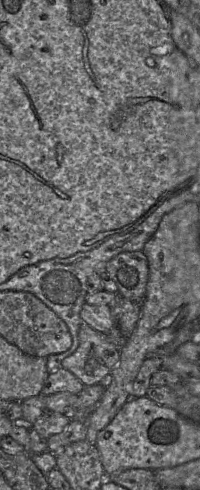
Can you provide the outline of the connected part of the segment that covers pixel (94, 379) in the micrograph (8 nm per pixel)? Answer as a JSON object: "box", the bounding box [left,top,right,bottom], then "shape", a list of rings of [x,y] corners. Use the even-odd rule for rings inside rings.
{"box":[62,323,120,386],"shape":[[[82,323],[79,329],[79,345],[75,352],[62,361],[62,367],[74,374],[84,386],[104,384],[110,377],[112,370],[118,364],[120,349],[108,337]]]}

